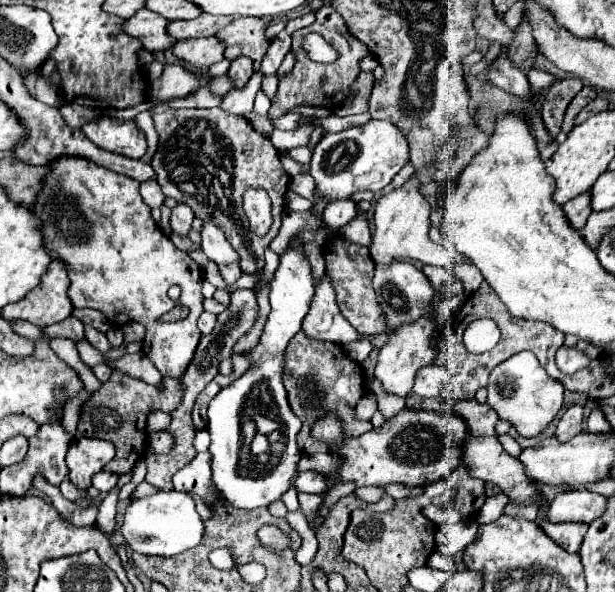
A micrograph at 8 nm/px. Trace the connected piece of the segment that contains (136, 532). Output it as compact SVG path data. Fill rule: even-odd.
M170 490L156 492L146 498L138 498L128 504L120 534L128 548L146 556L176 556L184 550L194 548L204 534L204 522L196 512L194 500L188 494Z

